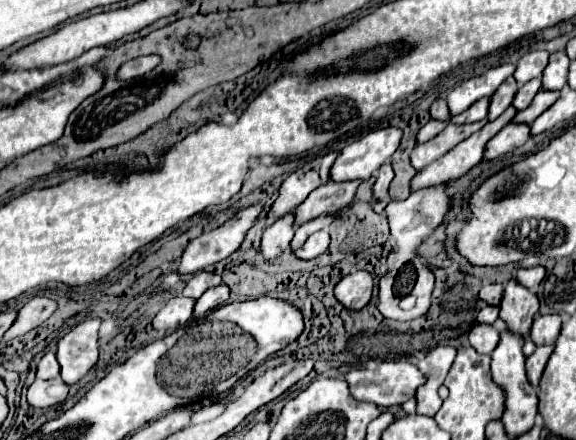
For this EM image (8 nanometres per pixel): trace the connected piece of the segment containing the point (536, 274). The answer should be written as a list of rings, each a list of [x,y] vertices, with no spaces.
[[[537,265],[537,267],[531,267],[531,269],[519,269],[515,277],[517,277],[517,281],[521,281],[521,285],[525,285],[527,289],[537,291],[539,283],[541,283],[543,277],[545,277],[545,267]]]

